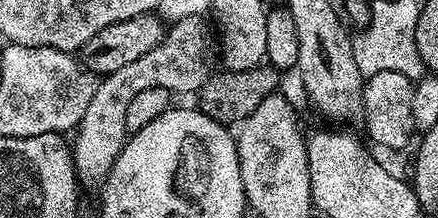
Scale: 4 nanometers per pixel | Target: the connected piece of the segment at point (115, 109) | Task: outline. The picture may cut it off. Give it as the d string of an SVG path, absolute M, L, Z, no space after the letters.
M186 17L170 22L161 43L157 43L153 51L148 51L141 55L141 59L121 67L121 71L106 74L96 84L89 108L78 123L75 141L73 137L75 176L80 186L99 187L106 181L117 155L127 142L129 134L125 127L125 114L129 112L129 103L133 95L137 95L137 91L149 91L149 87L165 87L178 91L184 85L191 95L195 95L211 78L212 73L216 72L217 41L213 36L212 26L207 26L205 22L203 17Z

